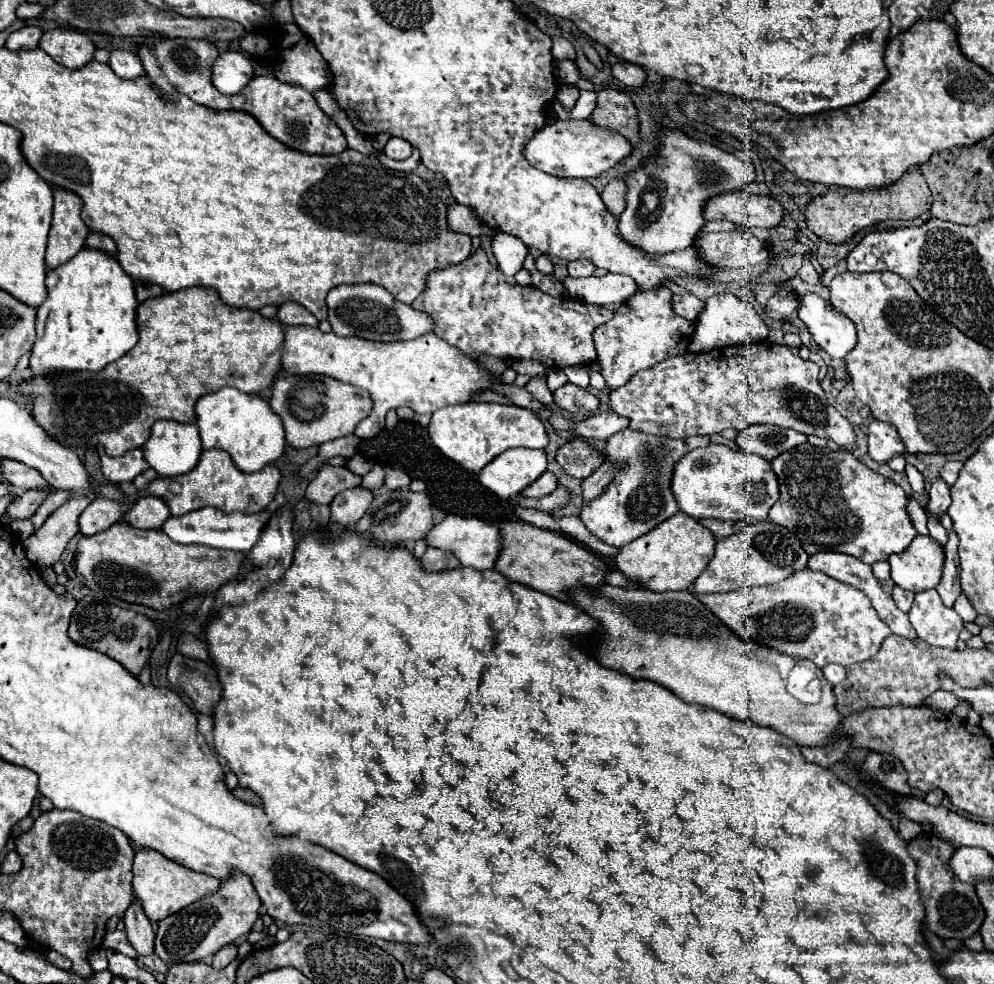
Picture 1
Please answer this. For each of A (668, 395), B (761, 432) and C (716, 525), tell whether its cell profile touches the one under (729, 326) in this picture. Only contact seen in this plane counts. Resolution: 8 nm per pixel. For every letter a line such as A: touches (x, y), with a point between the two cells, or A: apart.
A: touches (752, 342)
B: apart
C: apart

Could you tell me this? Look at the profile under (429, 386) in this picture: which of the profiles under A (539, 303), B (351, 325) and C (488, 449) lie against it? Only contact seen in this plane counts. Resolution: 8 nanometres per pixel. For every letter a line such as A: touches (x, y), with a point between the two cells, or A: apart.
A: touches (454, 346)
B: touches (379, 340)
C: touches (450, 405)

